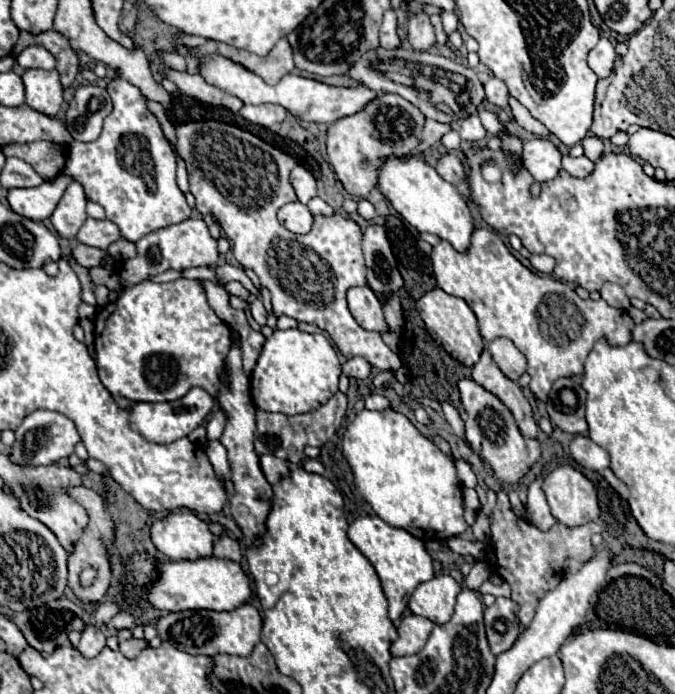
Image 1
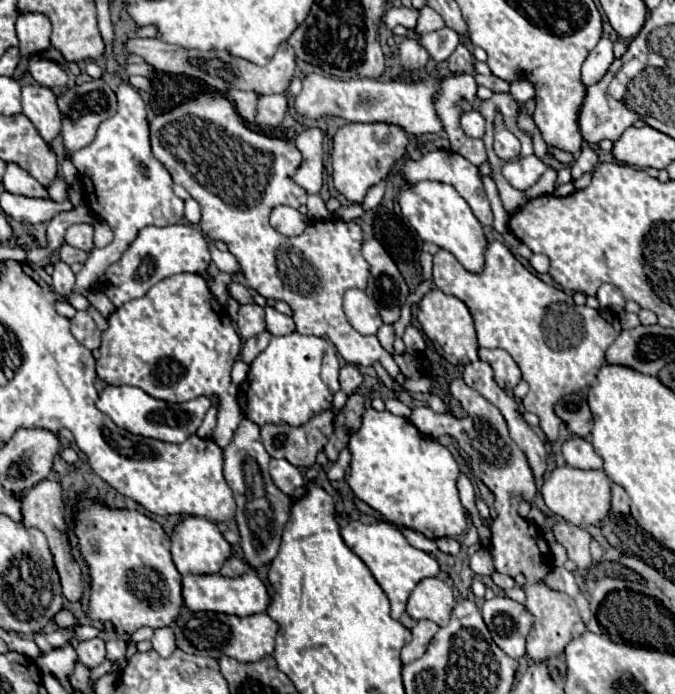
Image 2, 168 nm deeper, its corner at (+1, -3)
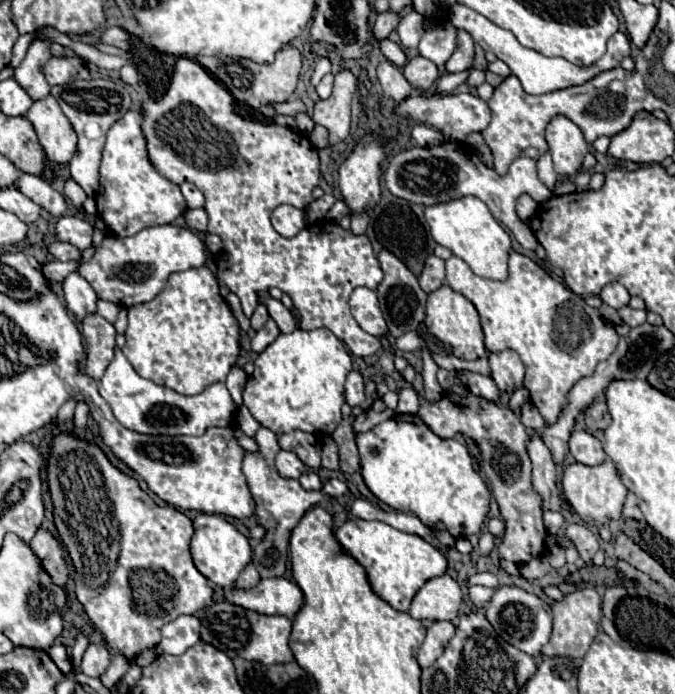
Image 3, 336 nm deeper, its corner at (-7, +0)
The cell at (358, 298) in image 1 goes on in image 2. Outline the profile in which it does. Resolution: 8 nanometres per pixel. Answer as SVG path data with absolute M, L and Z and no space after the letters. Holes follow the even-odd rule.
M352 288L344 294L344 312L350 326L360 334L376 334L382 326L376 306L366 298L364 290Z

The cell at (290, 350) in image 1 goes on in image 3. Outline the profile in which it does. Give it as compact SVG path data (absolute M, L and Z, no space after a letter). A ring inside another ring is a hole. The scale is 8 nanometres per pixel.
M296 329L288 335L280 333L272 345L268 345L254 361L254 373L244 387L244 405L252 417L274 433L288 433L294 429L330 435L342 421L340 407L344 403L344 379L352 371L352 359L344 343L328 329L302 331Z

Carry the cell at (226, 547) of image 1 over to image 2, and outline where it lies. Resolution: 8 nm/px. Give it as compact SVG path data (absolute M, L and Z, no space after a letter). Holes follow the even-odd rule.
M232 556L232 558L222 566L220 574L226 576L226 578L238 578L238 574L246 574L248 570L250 570L250 566L248 566L244 560Z

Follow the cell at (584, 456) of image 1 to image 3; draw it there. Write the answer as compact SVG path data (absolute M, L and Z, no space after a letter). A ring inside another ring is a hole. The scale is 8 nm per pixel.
M574 431L572 433L570 453L582 465L600 465L602 461L606 461L606 453L602 449L602 443L586 431Z

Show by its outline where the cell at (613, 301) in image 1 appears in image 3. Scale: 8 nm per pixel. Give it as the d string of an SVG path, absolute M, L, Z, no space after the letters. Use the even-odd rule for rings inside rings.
M608 283L602 291L600 291L600 299L606 303L606 305L610 305L610 307L614 307L614 309L620 309L620 307L626 307L628 305L628 301L630 301L630 293L628 293L628 289L622 285L622 283Z

